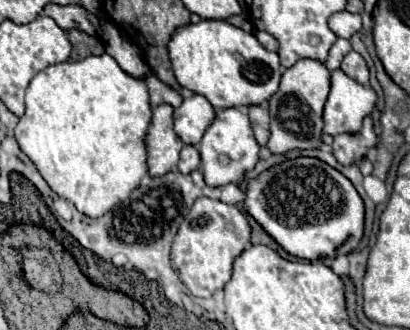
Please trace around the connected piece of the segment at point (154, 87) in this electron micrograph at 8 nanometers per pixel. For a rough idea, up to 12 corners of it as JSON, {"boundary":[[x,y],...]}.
{"boundary":[[148,74],[152,108],[160,104],[182,104],[182,94],[158,80],[156,74]]}

